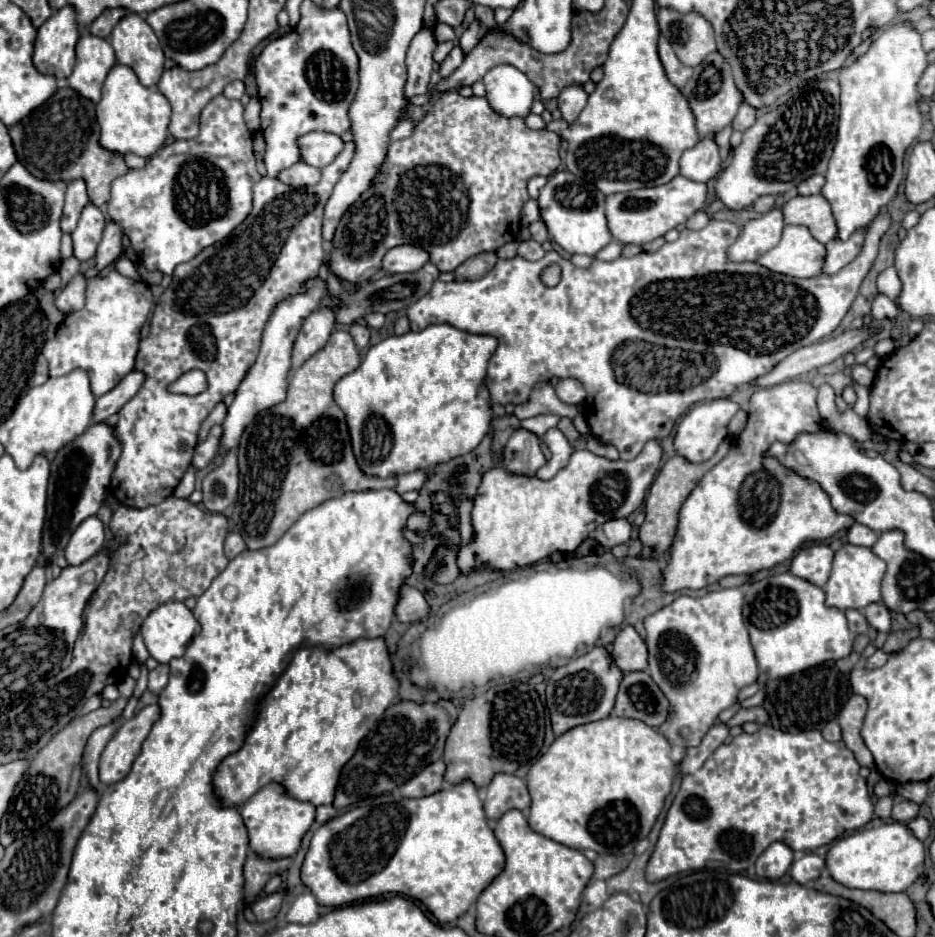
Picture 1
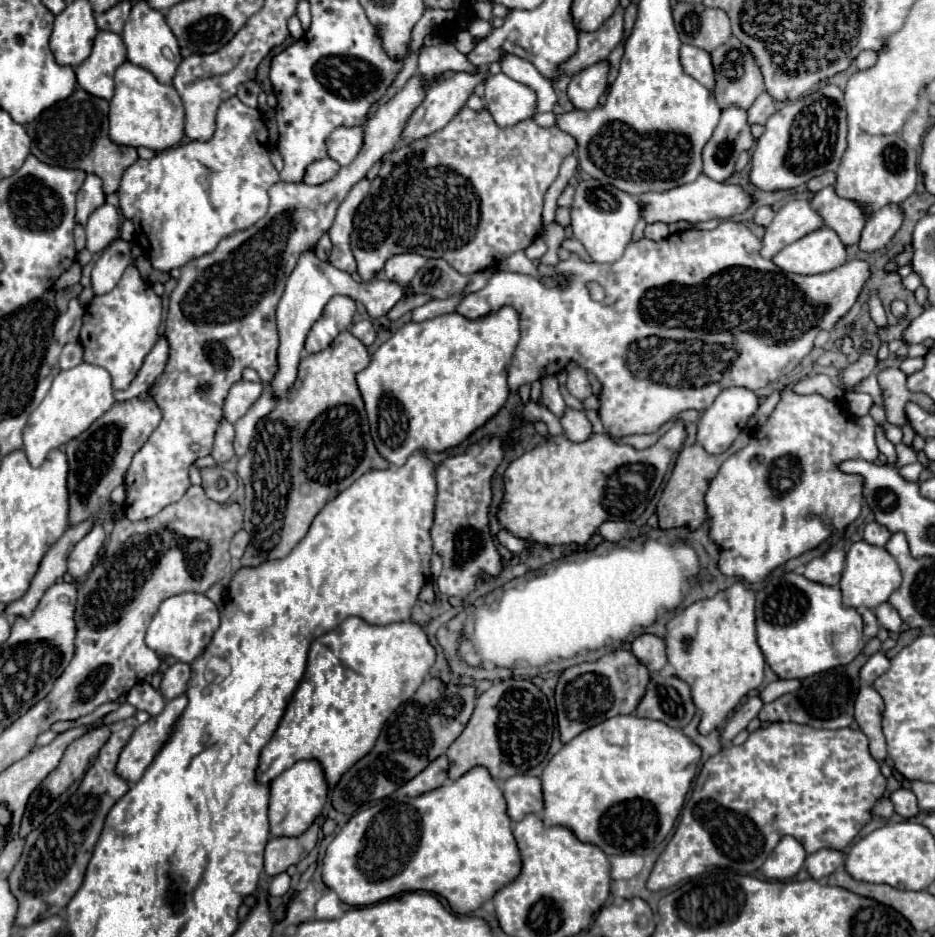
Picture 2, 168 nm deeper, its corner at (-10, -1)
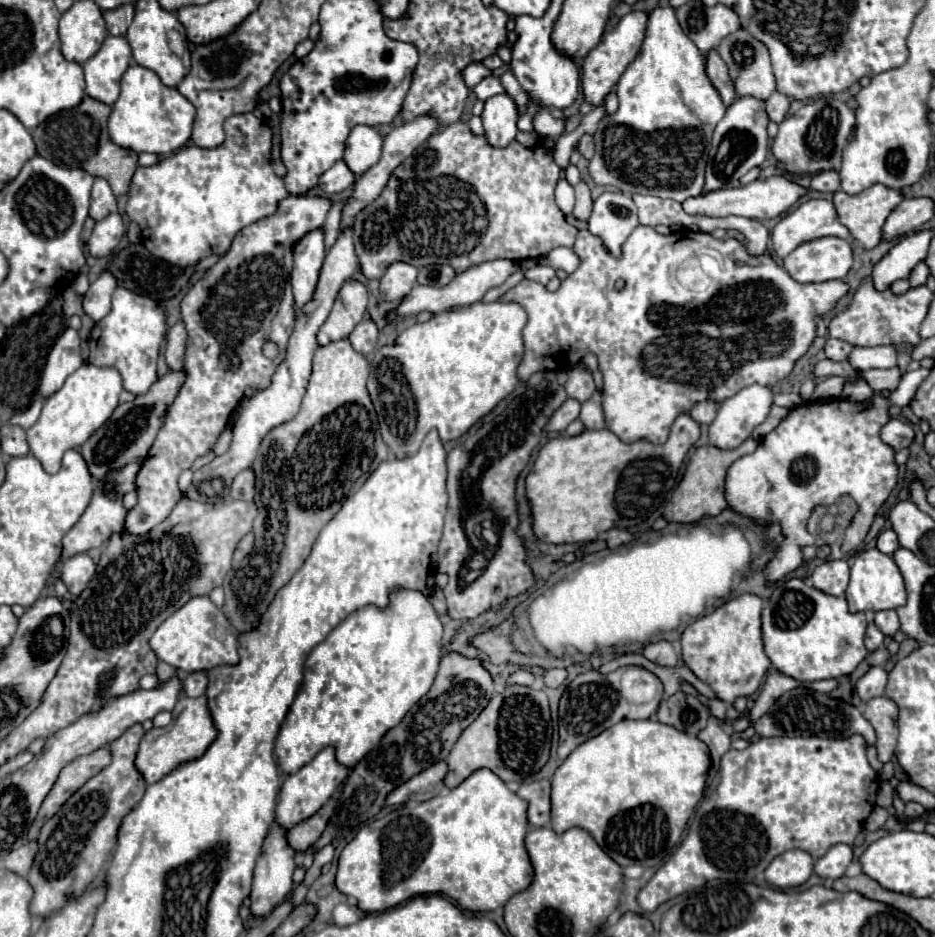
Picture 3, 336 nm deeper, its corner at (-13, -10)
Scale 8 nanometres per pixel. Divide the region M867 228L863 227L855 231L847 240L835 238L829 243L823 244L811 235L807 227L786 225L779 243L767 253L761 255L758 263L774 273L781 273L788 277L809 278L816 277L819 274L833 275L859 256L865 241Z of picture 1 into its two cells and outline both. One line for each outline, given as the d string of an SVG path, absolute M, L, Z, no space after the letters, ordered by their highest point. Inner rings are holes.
M786 225L782 237L758 263L774 273L788 277L809 278L822 274L825 244L817 241L805 226Z
M867 228L855 231L847 240L835 238L825 244L826 256L822 274L833 275L843 269L845 265L851 263L853 259L859 256L863 248Z

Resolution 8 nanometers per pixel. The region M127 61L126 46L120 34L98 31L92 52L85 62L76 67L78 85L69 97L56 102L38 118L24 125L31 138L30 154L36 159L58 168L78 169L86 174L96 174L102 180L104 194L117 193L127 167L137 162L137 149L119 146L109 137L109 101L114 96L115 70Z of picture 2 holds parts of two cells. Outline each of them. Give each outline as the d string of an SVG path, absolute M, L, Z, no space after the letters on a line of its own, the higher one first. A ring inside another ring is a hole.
M98 31L90 56L75 69L77 86L96 98L110 101L114 96L115 70L125 61L126 46L121 35Z
M76 87L65 100L56 102L43 111L38 118L24 125L31 138L30 154L36 159L58 168L78 169L86 174L96 174L102 180L104 194L117 193L127 167L137 162L137 149L119 146L109 137L109 101L96 98Z

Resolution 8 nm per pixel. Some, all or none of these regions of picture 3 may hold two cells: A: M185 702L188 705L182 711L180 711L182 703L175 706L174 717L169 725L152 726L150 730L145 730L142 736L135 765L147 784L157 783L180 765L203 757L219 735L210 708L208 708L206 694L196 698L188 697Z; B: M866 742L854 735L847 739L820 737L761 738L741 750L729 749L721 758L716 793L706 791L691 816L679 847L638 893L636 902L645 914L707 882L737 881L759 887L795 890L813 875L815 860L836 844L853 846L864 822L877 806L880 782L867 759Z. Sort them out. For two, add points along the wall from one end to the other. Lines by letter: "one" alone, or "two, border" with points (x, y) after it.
A: one
B: two, border (815, 859), (801, 848), (790, 848), (781, 852), (763, 871), (765, 881), (769, 885)

